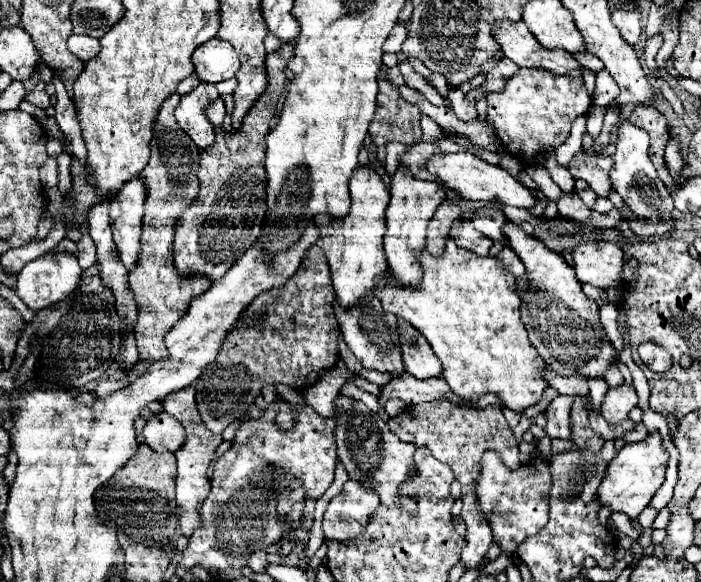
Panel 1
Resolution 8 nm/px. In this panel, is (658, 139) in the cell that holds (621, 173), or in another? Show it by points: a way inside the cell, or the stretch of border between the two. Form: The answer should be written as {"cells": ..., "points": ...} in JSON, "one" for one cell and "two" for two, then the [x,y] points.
{"cells":"two","points":[[629,118],[632,124],[635,124],[638,128],[645,130],[649,134],[650,160],[656,167],[658,178],[664,182],[665,187],[670,191]]}

